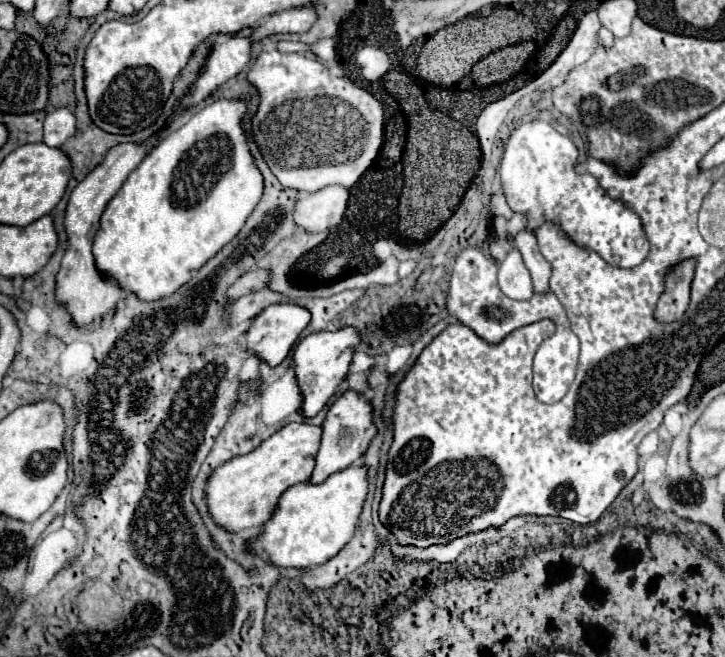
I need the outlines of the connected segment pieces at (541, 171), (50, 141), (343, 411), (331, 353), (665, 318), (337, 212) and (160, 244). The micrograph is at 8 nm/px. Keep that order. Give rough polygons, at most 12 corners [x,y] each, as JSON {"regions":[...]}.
{"regions":[[[520,124],[500,178],[528,230],[554,220],[618,268],[648,250],[640,218],[552,124]],[[68,108],[46,114],[44,142],[62,146],[76,132]],[[344,392],[322,424],[310,482],[358,462],[372,438],[372,402]],[[354,326],[294,348],[304,416],[316,416],[350,370]],[[696,258],[668,270],[654,310],[658,322],[684,316]],[[350,190],[302,192],[294,220],[308,232],[336,228]],[[246,100],[204,102],[102,214],[98,270],[174,294],[264,178]]]}

